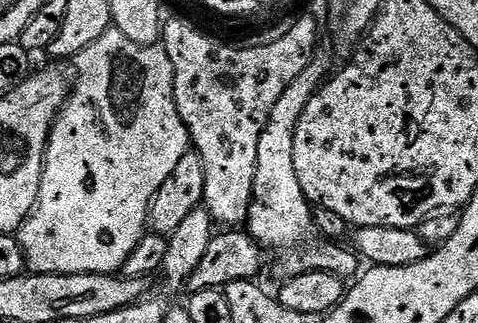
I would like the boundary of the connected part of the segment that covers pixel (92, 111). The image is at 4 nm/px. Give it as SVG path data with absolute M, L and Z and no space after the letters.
M109 30L93 45L89 45L80 55L75 56L73 66L79 76L74 76L71 94L67 102L59 111L55 124L51 127L51 136L47 142L47 152L43 162L43 176L41 177L41 193L35 202L35 210L31 216L19 226L17 238L26 266L37 275L114 275L122 272L125 261L143 236L148 234L149 224L147 214L155 196L157 184L163 180L164 175L173 173L173 168L179 164L181 157L185 157L192 146L187 127L177 113L177 105L173 97L173 61L169 61L169 53L161 45L146 47L137 45L125 37L125 33Z

